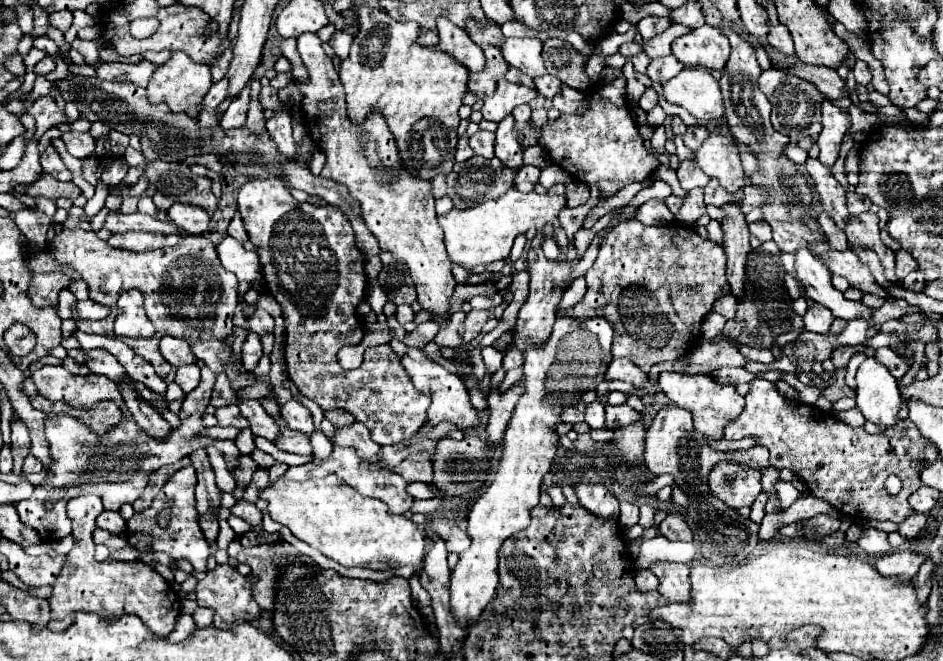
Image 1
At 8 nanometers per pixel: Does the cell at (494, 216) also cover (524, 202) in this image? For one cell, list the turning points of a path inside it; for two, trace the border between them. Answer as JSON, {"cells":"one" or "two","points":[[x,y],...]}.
{"cells":"one","points":[[509,216]]}

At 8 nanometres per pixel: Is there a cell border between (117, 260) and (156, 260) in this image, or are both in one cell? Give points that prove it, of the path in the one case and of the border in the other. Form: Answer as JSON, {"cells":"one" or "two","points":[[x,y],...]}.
{"cells":"one","points":[[136,266]]}

